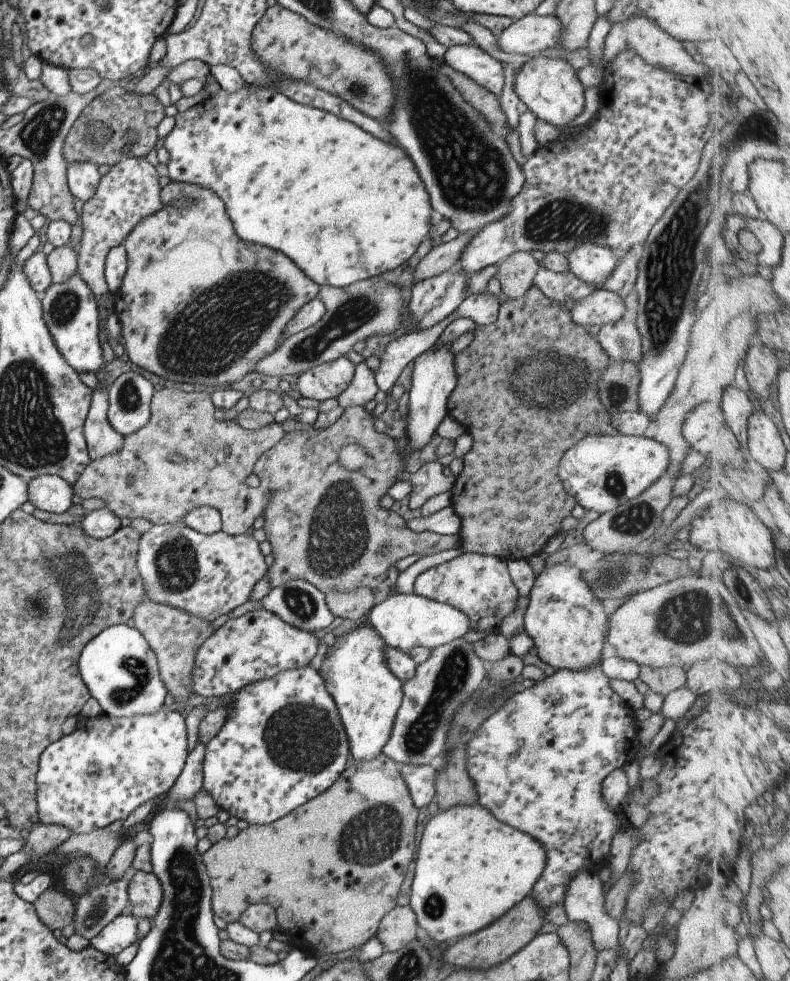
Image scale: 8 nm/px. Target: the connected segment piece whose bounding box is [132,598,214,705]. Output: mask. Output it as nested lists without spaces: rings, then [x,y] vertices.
[[[143,598],[135,606],[133,615],[135,629],[146,639],[151,651],[155,654],[159,677],[173,700],[184,705],[193,693],[191,680],[194,674],[195,656],[198,647],[214,632],[209,621],[191,615],[182,609],[166,606]]]

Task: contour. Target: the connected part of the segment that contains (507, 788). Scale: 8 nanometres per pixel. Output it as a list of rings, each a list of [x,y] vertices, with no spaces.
[[[593,663],[583,669],[557,669],[550,676],[533,684],[531,688],[521,689],[506,698],[502,705],[499,705],[479,724],[479,727],[472,732],[470,739],[464,745],[464,770],[476,789],[478,806],[484,809],[495,821],[504,823],[507,827],[528,835],[546,853],[544,866],[530,891],[530,898],[541,913],[546,913],[553,906],[563,903],[568,885],[579,872],[586,871],[591,875],[599,873],[606,859],[610,858],[612,838],[619,832],[620,825],[627,823],[620,806],[609,807],[605,804],[601,795],[601,786],[607,774],[629,765],[635,760],[640,749],[640,741],[638,740],[637,723],[635,723],[633,711],[625,707],[624,703],[621,703],[621,699],[615,695],[608,683],[609,680],[600,670],[599,663]]]

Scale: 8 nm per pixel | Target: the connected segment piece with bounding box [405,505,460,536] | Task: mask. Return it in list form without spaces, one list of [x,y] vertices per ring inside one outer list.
[[[450,505],[442,508],[439,512],[431,514],[427,518],[420,516],[419,518],[405,522],[406,528],[413,533],[428,531],[440,536],[454,536],[458,535],[460,530],[460,521]]]

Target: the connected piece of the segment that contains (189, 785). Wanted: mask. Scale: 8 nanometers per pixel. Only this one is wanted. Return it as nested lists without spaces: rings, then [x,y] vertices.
[[[197,739],[195,746],[187,754],[181,773],[168,791],[168,802],[165,807],[176,805],[185,798],[192,799],[195,792],[202,786],[202,763],[205,750],[206,743]]]

